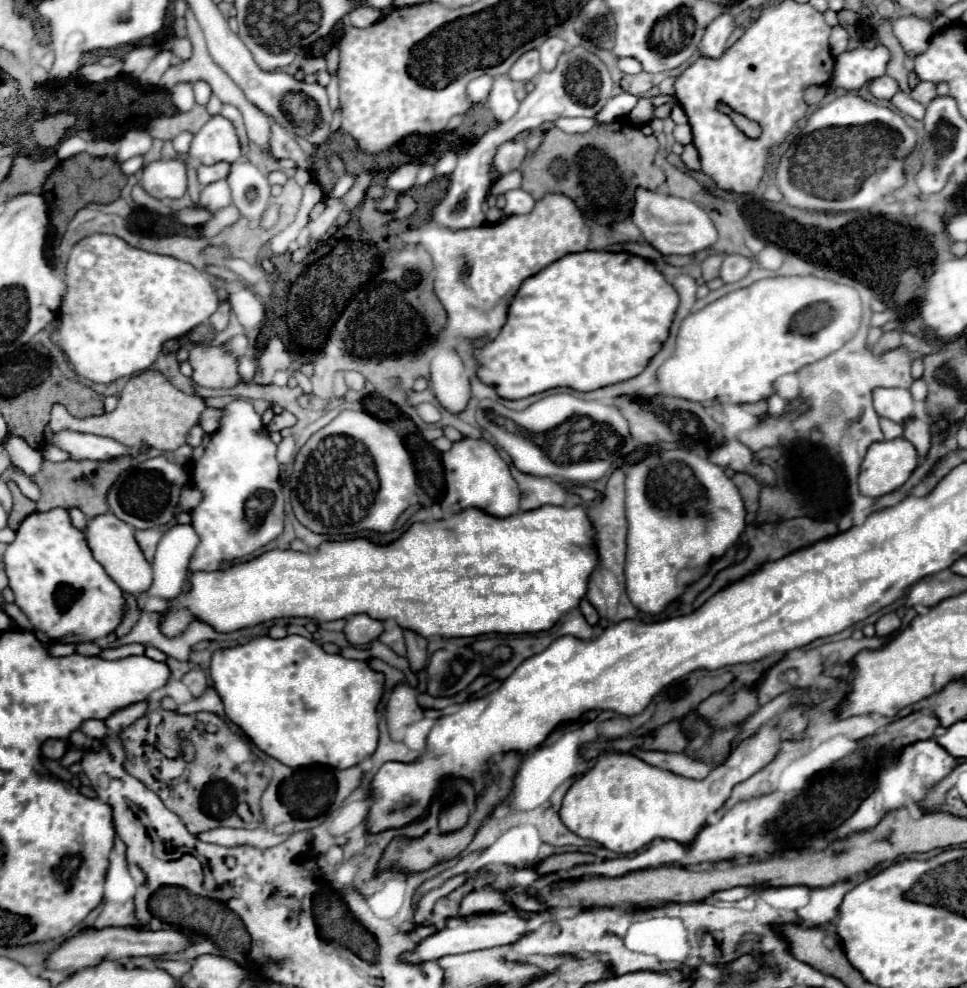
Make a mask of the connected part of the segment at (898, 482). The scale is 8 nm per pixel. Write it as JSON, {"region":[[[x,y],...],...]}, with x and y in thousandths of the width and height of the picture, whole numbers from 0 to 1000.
{"region":[[[937,443],[904,447],[891,468],[889,500],[910,504],[931,494],[949,472],[949,457]]]}

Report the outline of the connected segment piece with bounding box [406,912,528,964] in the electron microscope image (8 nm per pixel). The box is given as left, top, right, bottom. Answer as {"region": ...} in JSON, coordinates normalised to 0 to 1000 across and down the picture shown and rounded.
{"region":[[[509,925],[505,929],[496,931],[465,931],[461,939],[453,941],[451,945],[443,947],[436,955],[430,957],[430,964],[420,966],[422,974],[438,974],[438,972],[453,972],[455,968],[461,966],[478,966],[478,964],[488,964],[488,962],[501,962],[501,960],[511,960],[511,957],[521,957],[521,955],[532,955],[538,949],[546,945],[546,931],[536,927],[536,925]]]}

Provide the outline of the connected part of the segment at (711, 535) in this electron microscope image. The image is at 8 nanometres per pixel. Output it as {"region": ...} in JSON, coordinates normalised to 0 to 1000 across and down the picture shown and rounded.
{"region":[[[716,455],[678,457],[654,470],[647,480],[649,559],[645,573],[647,600],[654,611],[668,621],[683,621],[763,547],[769,522],[759,488],[745,472]]]}

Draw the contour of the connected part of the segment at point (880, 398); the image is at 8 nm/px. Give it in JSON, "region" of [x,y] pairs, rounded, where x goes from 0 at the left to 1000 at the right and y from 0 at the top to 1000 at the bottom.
{"region":[[[906,393],[902,397],[902,407],[908,421],[920,423],[929,429],[947,421],[943,401],[937,393]]]}

